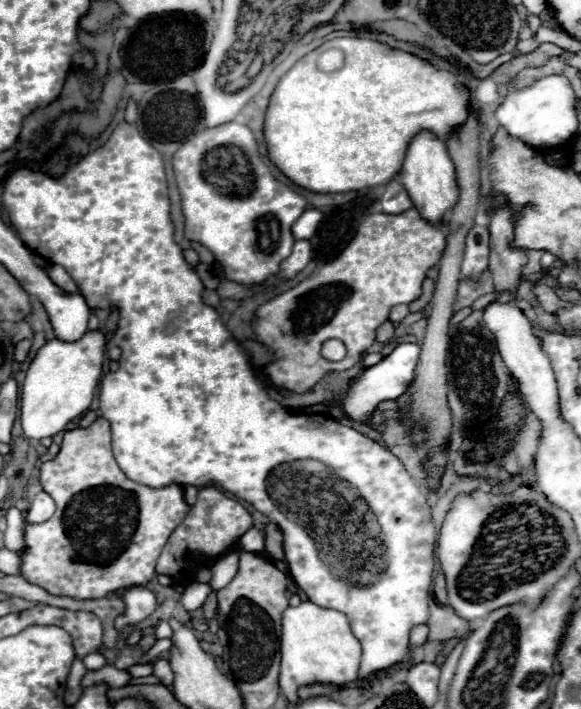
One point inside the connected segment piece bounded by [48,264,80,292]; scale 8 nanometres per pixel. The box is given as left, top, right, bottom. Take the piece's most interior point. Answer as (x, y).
(59, 276)

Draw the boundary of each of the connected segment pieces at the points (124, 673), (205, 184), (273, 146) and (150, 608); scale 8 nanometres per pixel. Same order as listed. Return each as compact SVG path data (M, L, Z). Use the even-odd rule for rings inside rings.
M102 666L100 670L88 670L86 676L82 678L82 686L92 686L98 682L106 682L110 688L120 688L124 684L128 684L130 674L128 670L118 670L116 666Z
M228 122L220 128L206 128L190 138L174 154L172 164L182 198L182 212L186 218L186 238L208 248L214 254L216 262L224 268L228 280L234 280L238 284L260 284L270 274L274 274L278 270L278 264L292 252L294 238L290 226L300 218L308 202L270 174L270 170L258 158L250 128L240 122Z
M334 38L306 54L278 80L264 116L264 140L268 158L294 184L322 194L350 192L392 180L400 172L408 140L412 140L416 128L432 128L444 136L448 124L460 124L464 116L468 116L468 92L464 92L464 84L460 88L460 80L454 74L374 40ZM328 48L340 48L344 52L346 60L340 70L318 70L316 58Z
M144 586L128 588L122 596L124 596L124 602L126 602L126 612L116 618L118 630L124 630L126 626L136 626L154 612L156 600L150 600L152 594L150 594L148 588L144 588Z

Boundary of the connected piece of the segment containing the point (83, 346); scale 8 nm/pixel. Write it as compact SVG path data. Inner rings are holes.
M94 330L72 344L64 344L54 338L36 352L22 384L20 422L26 438L40 440L46 436L56 436L68 422L88 412L102 374L104 350L106 338L100 330Z

